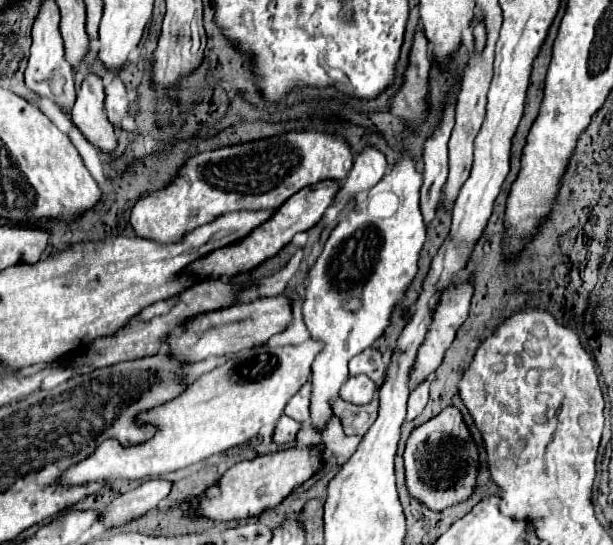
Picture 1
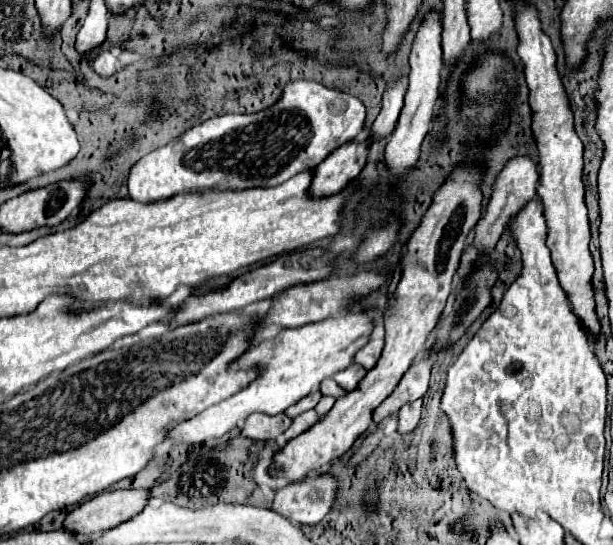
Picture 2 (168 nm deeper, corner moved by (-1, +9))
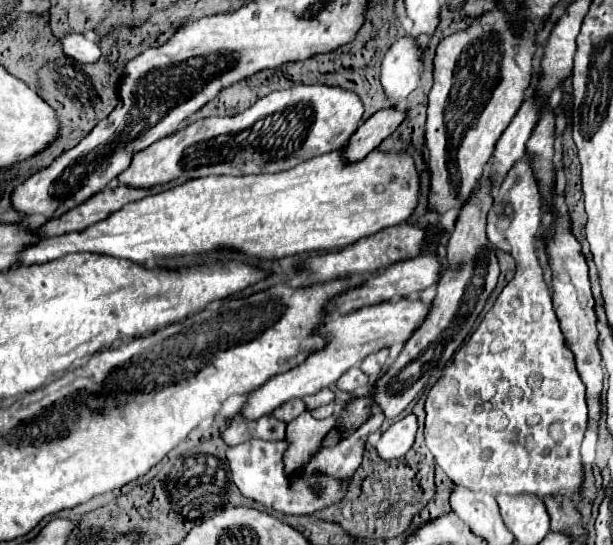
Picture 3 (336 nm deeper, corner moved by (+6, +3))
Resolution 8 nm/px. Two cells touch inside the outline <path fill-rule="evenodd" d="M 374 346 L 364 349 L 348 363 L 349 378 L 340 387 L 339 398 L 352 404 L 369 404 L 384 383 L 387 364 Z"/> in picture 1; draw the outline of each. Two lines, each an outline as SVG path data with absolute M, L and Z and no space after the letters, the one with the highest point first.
M369 346L361 354L350 359L350 363L348 363L349 375L365 374L369 380L375 383L376 387L380 387L384 383L387 369L387 364L382 357L377 348Z
M365 374L349 375L349 378L345 379L344 384L340 387L339 398L352 404L369 404L374 393L377 393L377 389L375 383L369 380Z

